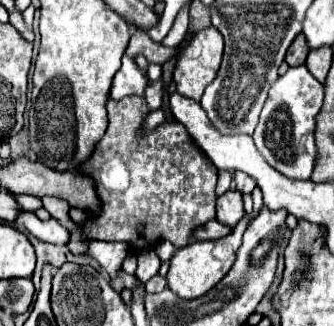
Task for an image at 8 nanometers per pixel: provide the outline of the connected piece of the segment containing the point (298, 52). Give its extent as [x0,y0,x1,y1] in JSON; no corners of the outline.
[286,34,308,66]

